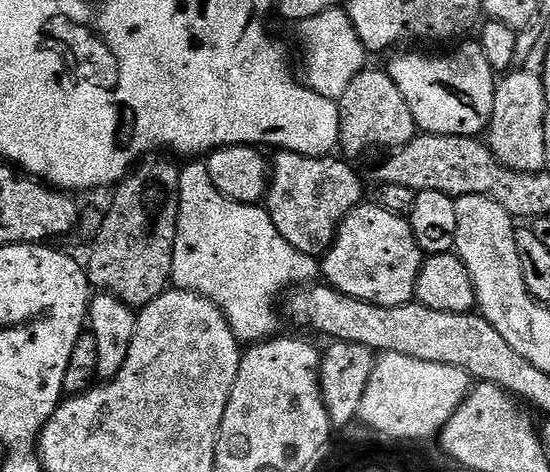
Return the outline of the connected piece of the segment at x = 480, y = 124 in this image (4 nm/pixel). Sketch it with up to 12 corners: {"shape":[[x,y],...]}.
{"shape":[[480,43],[387,65],[418,129],[480,137],[495,73]]}

